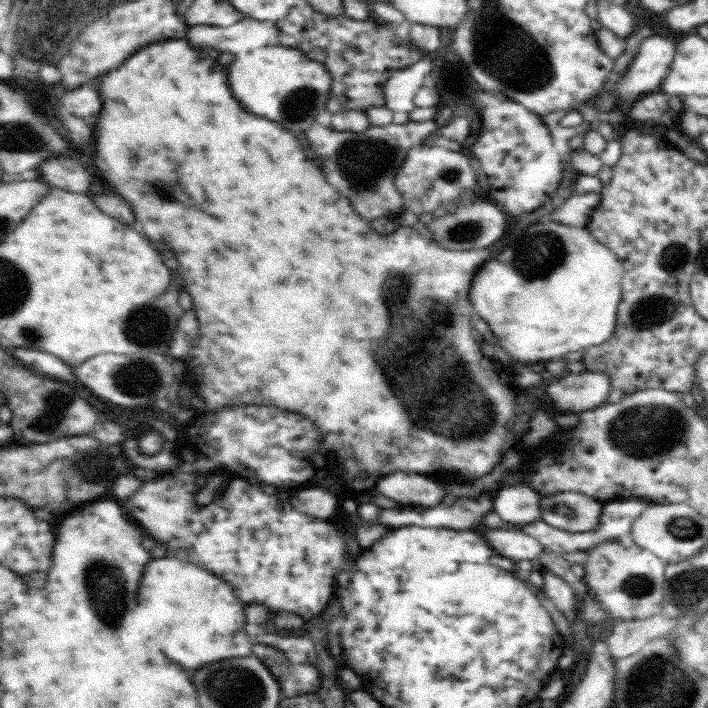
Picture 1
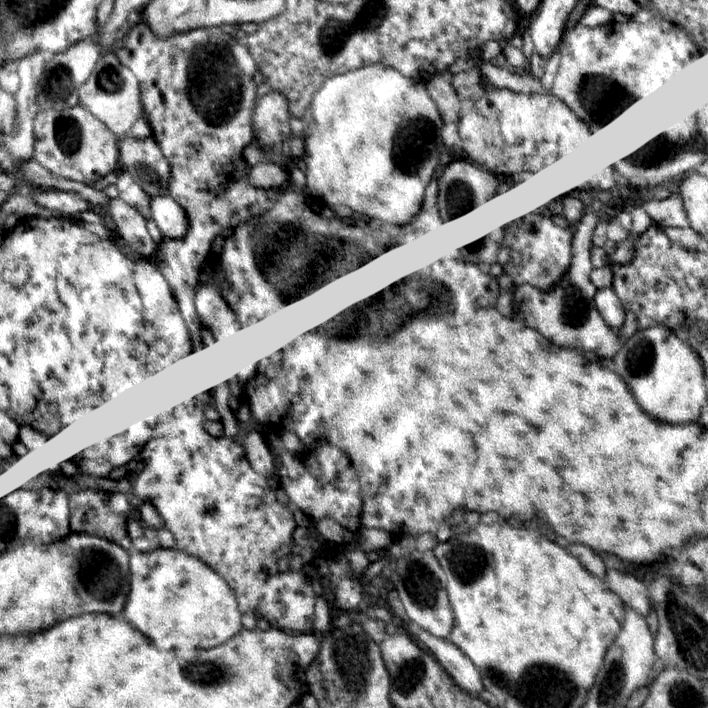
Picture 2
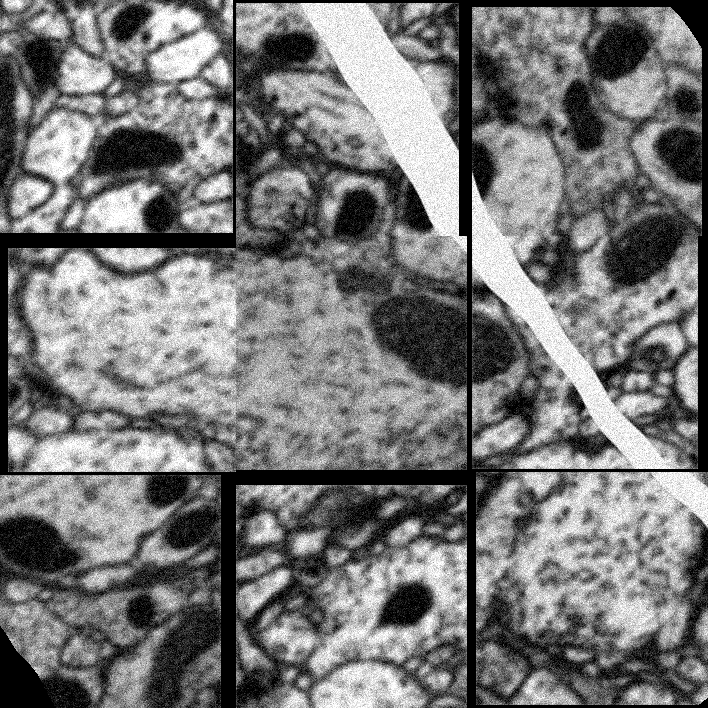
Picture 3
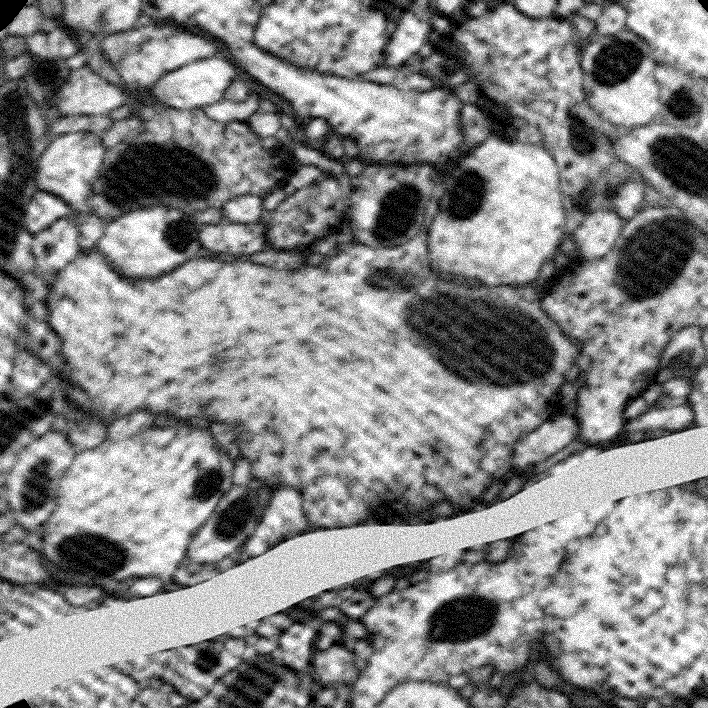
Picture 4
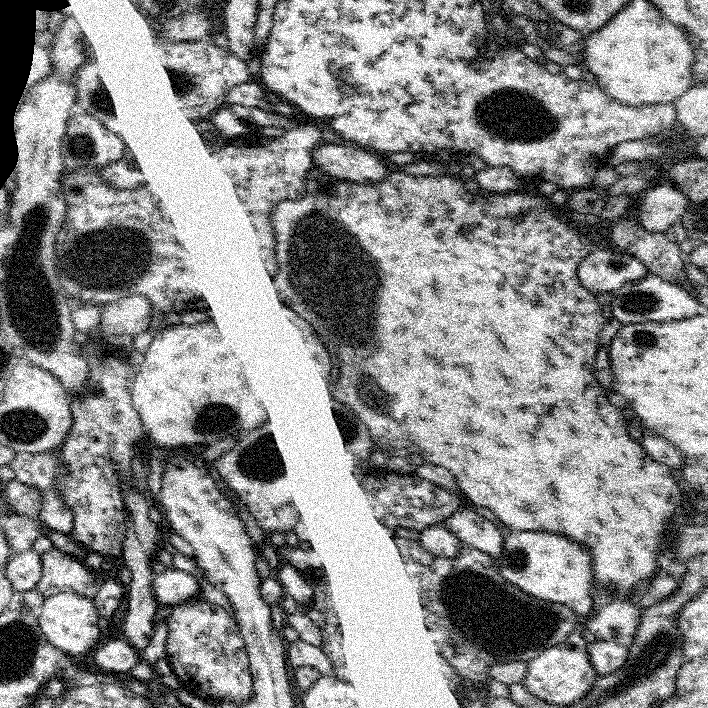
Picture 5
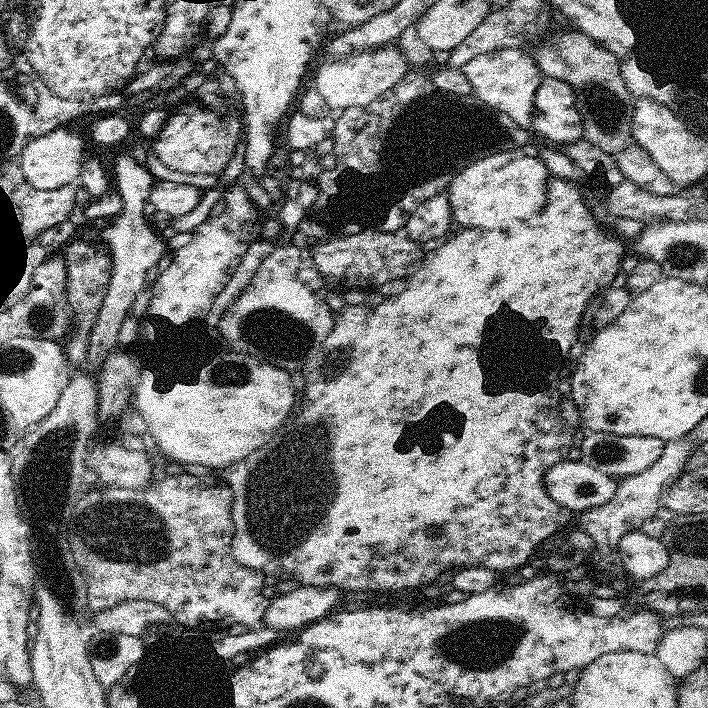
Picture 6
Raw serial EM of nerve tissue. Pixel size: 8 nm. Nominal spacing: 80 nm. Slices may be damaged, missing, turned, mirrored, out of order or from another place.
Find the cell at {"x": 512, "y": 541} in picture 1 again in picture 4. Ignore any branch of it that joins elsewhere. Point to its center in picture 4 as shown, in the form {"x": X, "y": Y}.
{"x": 678, "y": 418}

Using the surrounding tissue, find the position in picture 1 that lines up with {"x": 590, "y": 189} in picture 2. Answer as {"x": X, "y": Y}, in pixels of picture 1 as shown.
{"x": 472, "y": 109}

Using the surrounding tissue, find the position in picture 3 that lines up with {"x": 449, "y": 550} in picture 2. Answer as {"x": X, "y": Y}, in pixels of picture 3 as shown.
{"x": 187, "y": 483}

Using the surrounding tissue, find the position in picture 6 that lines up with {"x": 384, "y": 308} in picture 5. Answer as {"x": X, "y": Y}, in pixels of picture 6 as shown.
{"x": 348, "y": 454}

